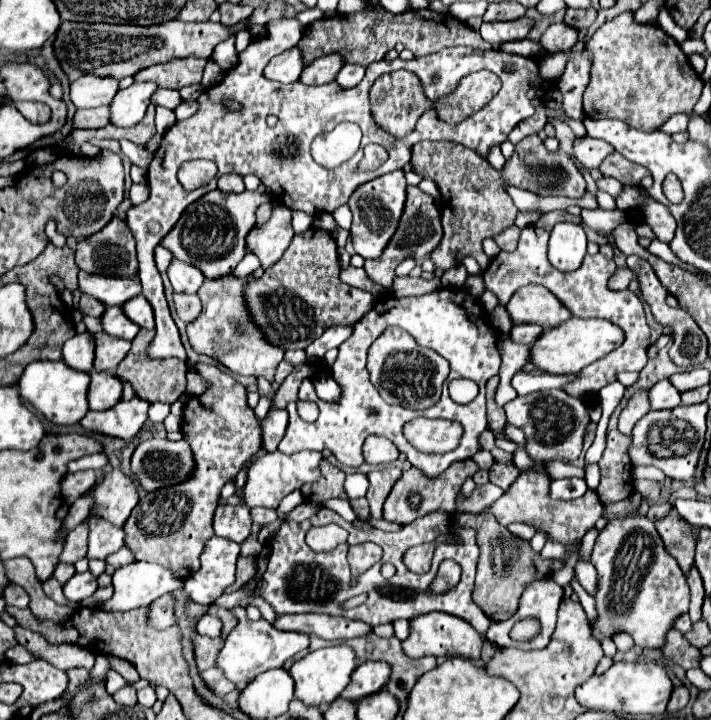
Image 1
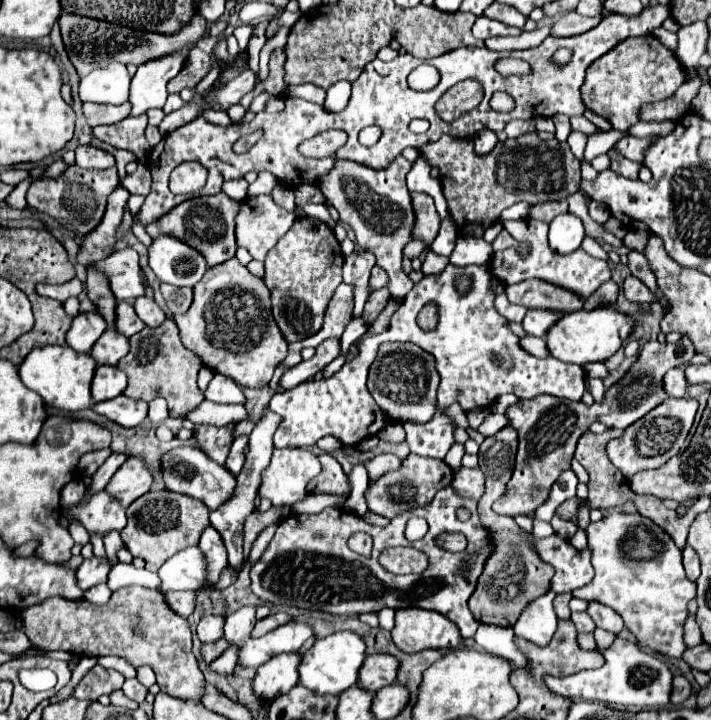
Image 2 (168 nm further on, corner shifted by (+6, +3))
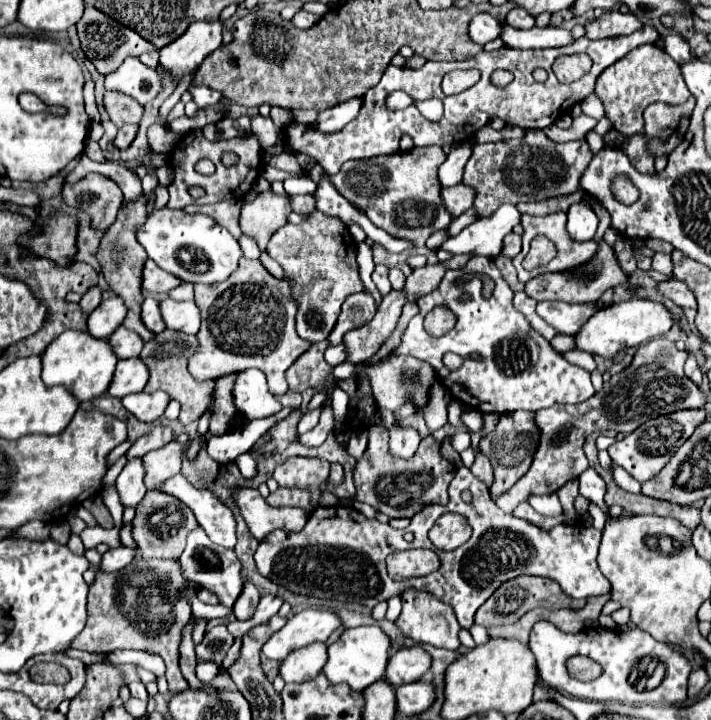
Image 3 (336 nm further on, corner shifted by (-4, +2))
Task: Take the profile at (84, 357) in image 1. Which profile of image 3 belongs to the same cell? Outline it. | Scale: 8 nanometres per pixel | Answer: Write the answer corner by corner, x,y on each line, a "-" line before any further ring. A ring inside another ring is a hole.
120,296
104,300
88,318
88,332
96,338
108,338
126,318
126,306

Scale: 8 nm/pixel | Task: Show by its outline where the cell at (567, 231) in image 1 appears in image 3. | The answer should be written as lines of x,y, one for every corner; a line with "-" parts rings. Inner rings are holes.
580,200
568,208
568,232
574,240
594,238
596,228
598,228
598,216
590,208
590,204

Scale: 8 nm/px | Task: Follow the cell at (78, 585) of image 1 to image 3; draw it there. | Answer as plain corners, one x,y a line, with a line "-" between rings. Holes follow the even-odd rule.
118,546
118,548
110,548
104,556
102,556
102,570
104,572
116,572
116,570
122,570
122,568
126,568
132,560
134,560
134,556
136,556
136,548
122,548
122,546

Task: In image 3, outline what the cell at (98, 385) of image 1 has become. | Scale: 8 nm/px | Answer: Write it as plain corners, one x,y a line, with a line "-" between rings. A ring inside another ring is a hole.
142,358
120,360
108,392
114,398
124,398
126,394
132,394
132,392
142,392
148,382
148,376
150,374
148,374
148,368
142,362

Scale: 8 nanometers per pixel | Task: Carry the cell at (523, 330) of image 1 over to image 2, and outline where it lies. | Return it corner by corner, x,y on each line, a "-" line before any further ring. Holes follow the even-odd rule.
530,309
522,321
522,327
528,335
534,337
544,337
546,331
562,317
562,313
554,311
542,311
542,309

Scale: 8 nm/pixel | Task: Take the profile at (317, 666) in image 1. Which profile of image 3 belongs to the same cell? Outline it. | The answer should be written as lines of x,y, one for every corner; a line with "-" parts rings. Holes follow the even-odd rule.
358,626
348,628
340,636
338,642
328,646
328,662
324,666
324,674
332,684
346,682
352,690
364,690
376,680
384,678
386,664
388,664
388,650
390,650
390,638
384,634
380,626

